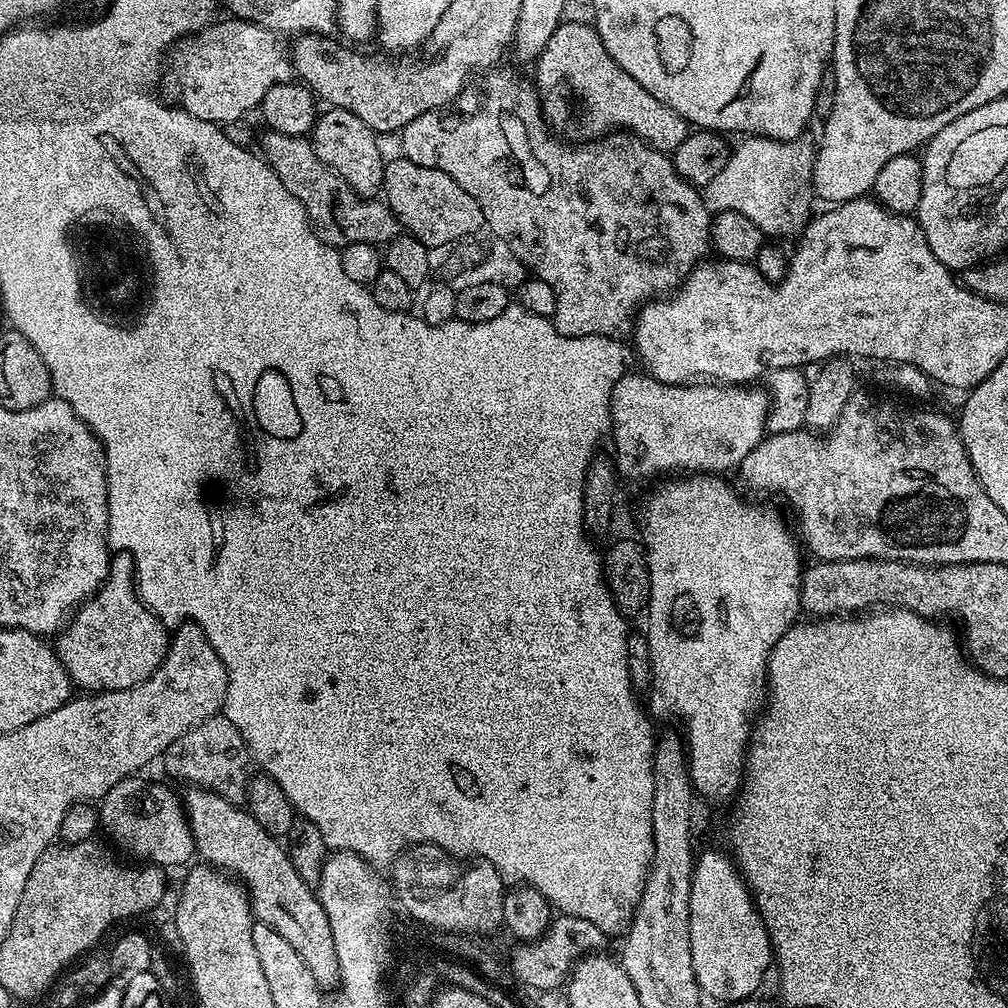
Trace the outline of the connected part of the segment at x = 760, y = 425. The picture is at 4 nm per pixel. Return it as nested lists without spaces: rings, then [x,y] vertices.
[[[626,374],[617,382],[610,398],[610,440],[616,443],[616,470],[623,479],[625,476],[628,480],[640,480],[643,476],[665,474],[728,474],[731,468],[739,469],[742,458],[766,435],[769,395],[763,387],[715,382],[663,384],[647,374],[632,375]]]

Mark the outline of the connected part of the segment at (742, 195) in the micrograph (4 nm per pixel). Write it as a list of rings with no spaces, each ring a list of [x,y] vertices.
[[[748,136],[728,153],[726,166],[702,189],[709,213],[733,211],[754,222],[765,236],[793,236],[804,230],[813,211],[812,161],[814,144],[808,138],[771,140]]]

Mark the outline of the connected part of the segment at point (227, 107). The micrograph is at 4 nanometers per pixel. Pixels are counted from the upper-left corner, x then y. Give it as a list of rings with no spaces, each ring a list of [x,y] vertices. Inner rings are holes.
[[[224,18],[221,24],[213,22],[200,32],[177,40],[166,60],[166,80],[168,76],[180,99],[177,100],[179,107],[194,118],[221,126],[229,126],[235,120],[242,119],[251,108],[252,111],[259,109],[270,86],[287,84],[294,76],[289,49],[280,40],[283,39],[268,28],[235,18]]]

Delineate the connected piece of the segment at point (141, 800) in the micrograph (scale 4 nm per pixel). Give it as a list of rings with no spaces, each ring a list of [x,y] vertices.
[[[139,775],[127,776],[122,782],[118,782],[99,801],[98,811],[103,831],[108,831],[122,847],[137,856],[137,861],[147,862],[149,865],[157,865],[164,870],[176,868],[179,864],[187,865],[191,856],[197,855],[196,843],[192,837],[192,831],[188,825],[188,813],[184,811],[184,805],[179,795],[175,796],[164,784],[155,784],[152,780],[140,780]]]

